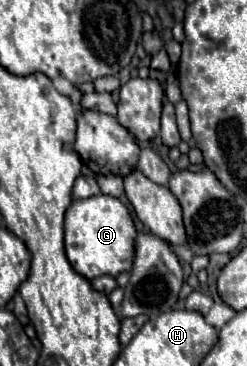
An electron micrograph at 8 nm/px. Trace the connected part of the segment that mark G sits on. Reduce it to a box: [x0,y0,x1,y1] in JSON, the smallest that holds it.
[66,194,136,280]

